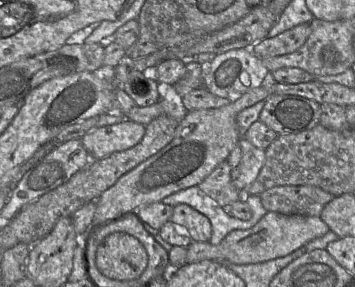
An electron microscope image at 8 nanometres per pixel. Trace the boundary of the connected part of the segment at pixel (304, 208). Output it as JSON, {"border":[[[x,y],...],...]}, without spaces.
{"border":[[[311,185],[277,186],[259,196],[267,212],[315,217],[320,217],[324,206],[335,197]]]}

